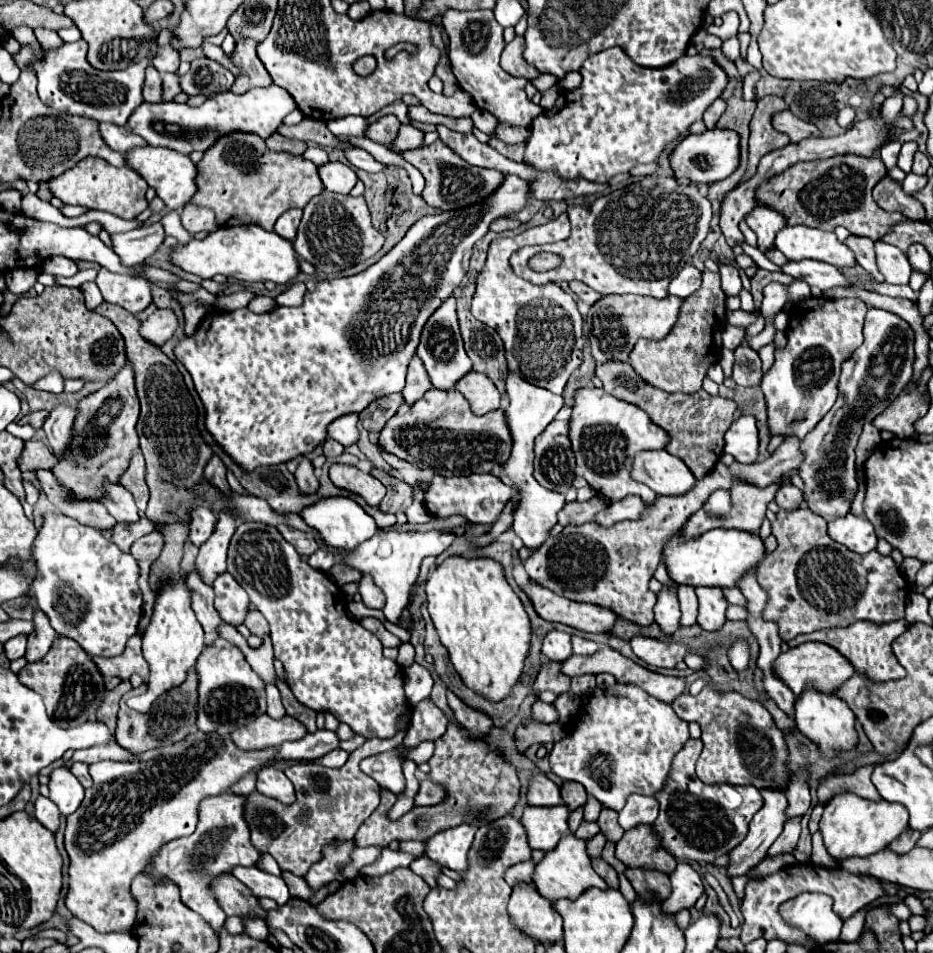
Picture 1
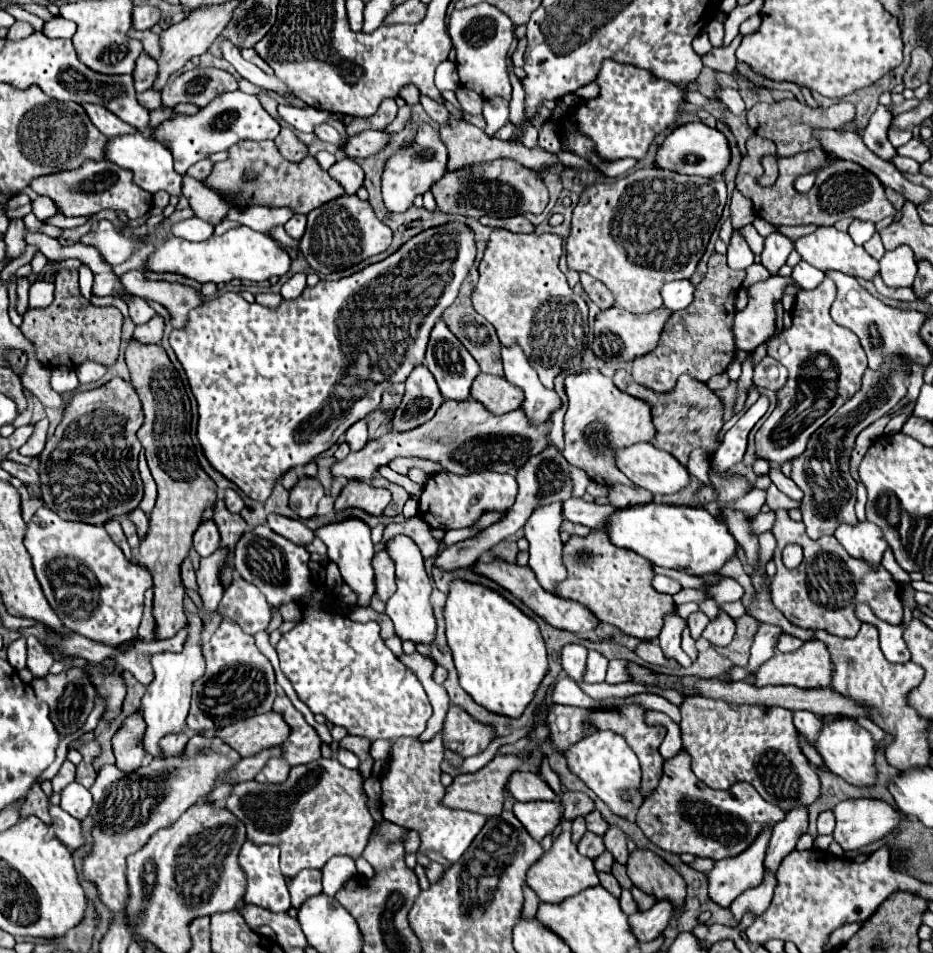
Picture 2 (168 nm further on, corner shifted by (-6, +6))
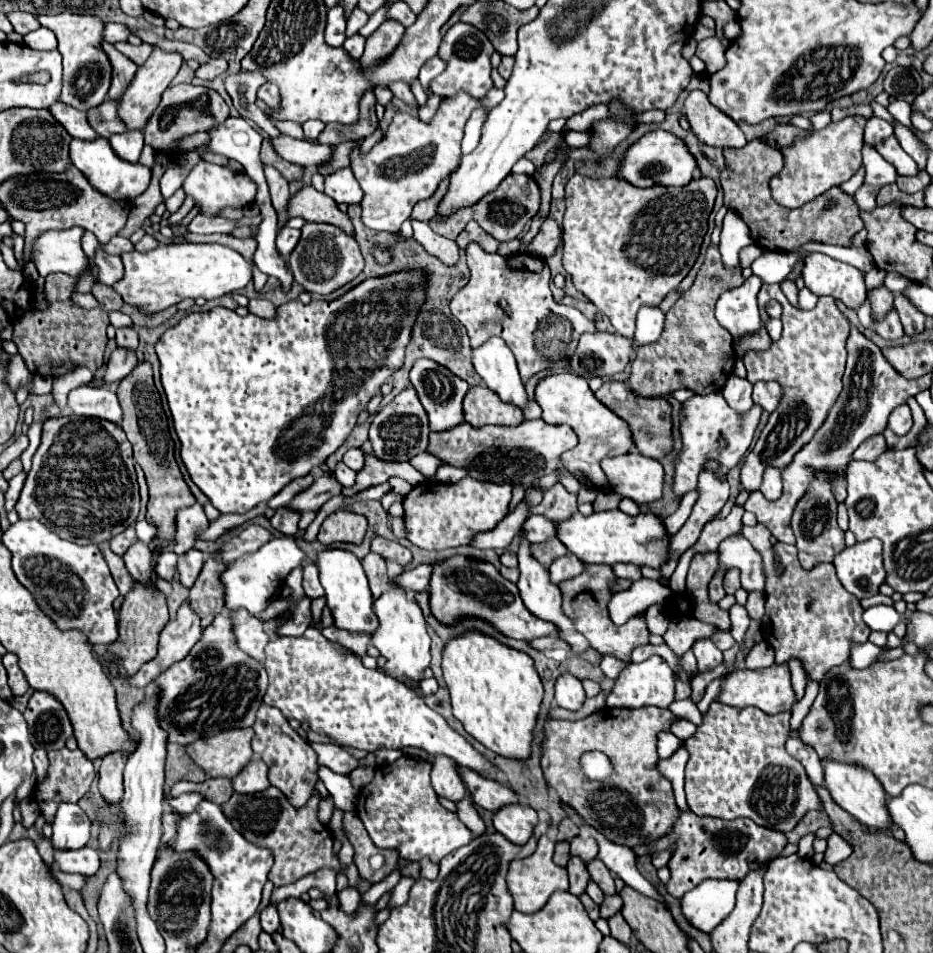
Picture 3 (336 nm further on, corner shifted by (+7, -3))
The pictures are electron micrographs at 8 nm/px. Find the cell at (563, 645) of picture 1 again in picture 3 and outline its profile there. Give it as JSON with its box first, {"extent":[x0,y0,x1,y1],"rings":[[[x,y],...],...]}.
{"extent":[554,671,586,711],"rings":[[[568,671],[556,679],[554,689],[556,689],[556,705],[560,705],[564,709],[578,711],[586,701],[586,693],[582,689],[582,683]]]}

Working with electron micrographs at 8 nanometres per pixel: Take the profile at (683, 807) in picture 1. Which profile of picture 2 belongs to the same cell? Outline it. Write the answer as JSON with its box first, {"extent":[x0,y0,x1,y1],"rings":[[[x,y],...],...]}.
{"extent":[637,752,783,860],"rings":[[[681,752],[665,762],[657,790],[637,810],[637,826],[661,850],[723,860],[747,850],[763,828],[773,828],[783,816],[781,808],[765,802],[749,784],[735,784],[729,790],[705,786],[691,770],[691,756]]]}

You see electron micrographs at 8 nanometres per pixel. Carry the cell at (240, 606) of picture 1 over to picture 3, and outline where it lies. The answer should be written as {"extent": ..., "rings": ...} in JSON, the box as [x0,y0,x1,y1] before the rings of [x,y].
{"extent":[228,609,270,661],"rings":[[[246,609],[228,611],[232,621],[232,631],[236,637],[238,647],[254,657],[256,661],[264,661],[264,647],[270,641],[262,629],[262,621],[254,615],[250,615]]]}

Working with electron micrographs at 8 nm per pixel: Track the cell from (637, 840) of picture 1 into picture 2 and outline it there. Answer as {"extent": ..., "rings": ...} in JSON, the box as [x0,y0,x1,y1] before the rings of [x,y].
{"extent":[627,850,685,916],"rings":[[[635,850],[627,862],[627,874],[635,888],[651,894],[659,900],[671,900],[675,904],[675,916],[685,904],[685,880],[659,856],[649,850]]]}

